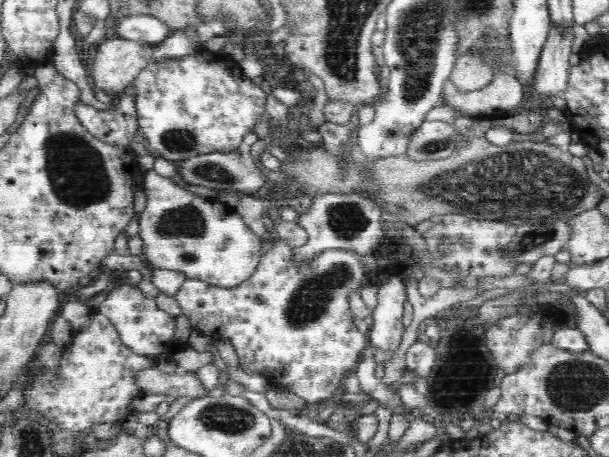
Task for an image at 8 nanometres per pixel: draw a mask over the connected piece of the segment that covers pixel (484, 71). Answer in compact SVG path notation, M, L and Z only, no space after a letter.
M479 51L478 53L467 53L458 58L450 77L457 87L467 91L483 88L491 81L493 75L488 57Z

